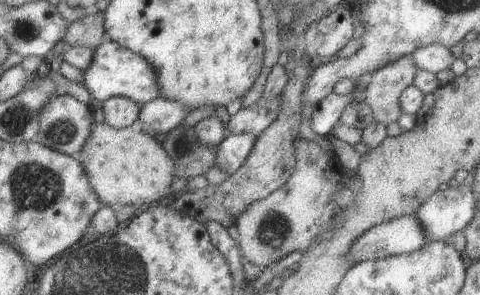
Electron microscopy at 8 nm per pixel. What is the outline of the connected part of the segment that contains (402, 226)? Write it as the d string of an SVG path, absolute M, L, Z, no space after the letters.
M401 216L366 229L353 241L348 257L353 264L415 251L427 241L415 216Z

